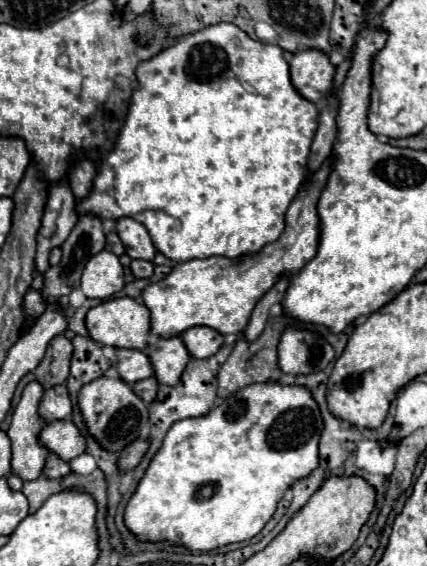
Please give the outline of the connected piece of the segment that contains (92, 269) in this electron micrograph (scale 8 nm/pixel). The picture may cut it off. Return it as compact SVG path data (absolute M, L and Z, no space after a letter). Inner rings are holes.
M110 251L94 255L82 273L82 293L90 299L108 299L124 287L124 271L118 257ZM120 277L120 283L118 283Z

